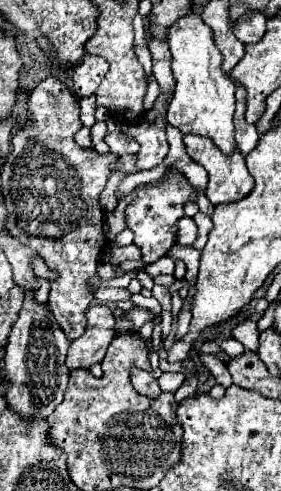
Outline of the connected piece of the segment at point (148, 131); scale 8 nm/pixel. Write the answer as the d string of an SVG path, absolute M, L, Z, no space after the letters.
M156 119L156 123L142 122L145 125L122 125L123 133L134 137L140 145L136 153L136 167L138 169L152 169L168 155L168 141L164 133L164 119Z

